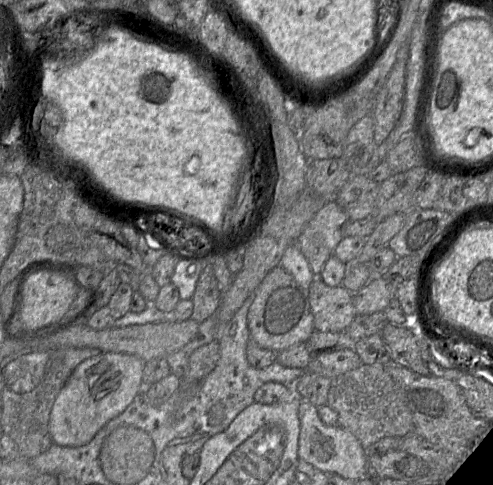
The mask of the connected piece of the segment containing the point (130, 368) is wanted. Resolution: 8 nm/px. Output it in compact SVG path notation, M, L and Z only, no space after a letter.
M101 352L81 362L53 404L49 420L53 442L67 447L90 442L108 421L133 402L143 381L143 365L144 361L134 355L115 352Z

